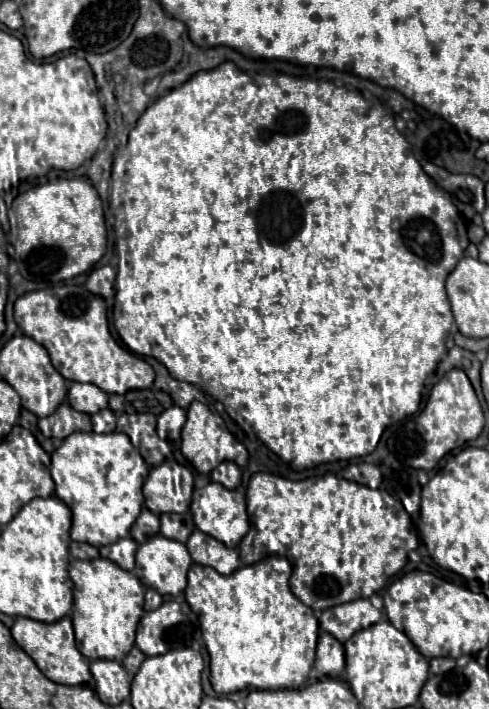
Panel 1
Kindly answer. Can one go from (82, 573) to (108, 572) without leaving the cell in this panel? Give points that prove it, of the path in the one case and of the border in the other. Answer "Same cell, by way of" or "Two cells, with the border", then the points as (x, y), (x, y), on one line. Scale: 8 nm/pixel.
Same cell, by way of (105, 575)

